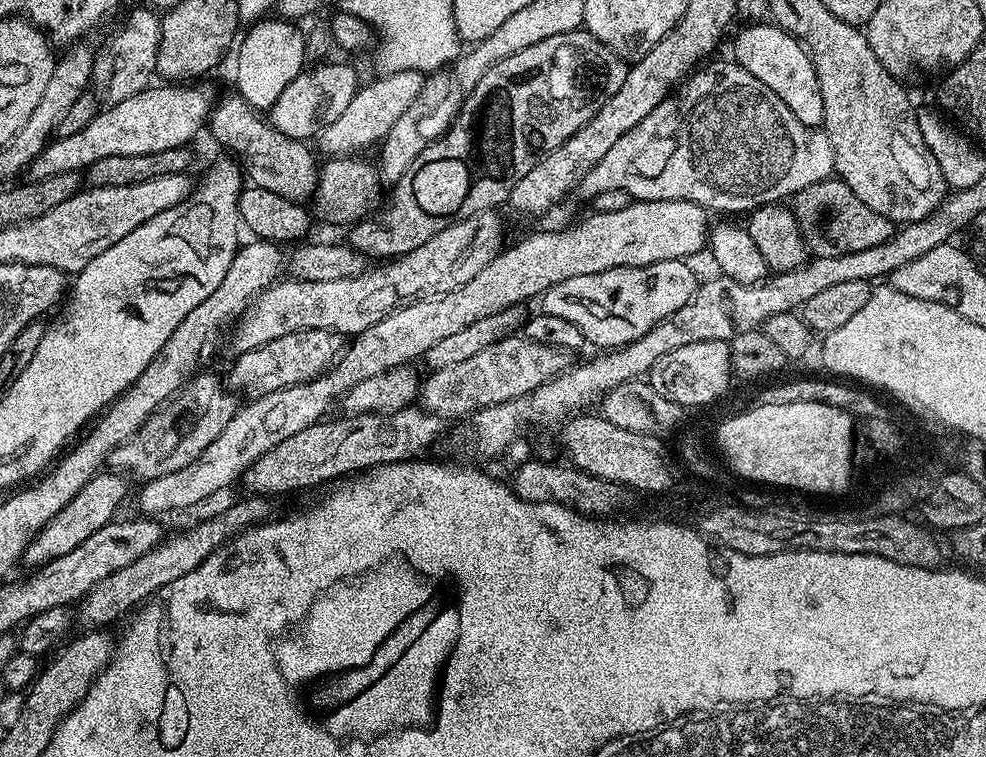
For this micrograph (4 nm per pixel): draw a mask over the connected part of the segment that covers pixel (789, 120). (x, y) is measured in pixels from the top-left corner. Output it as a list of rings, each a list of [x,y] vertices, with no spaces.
[[[731,59],[715,60],[693,71],[675,95],[650,110],[634,130],[614,142],[602,162],[580,179],[578,193],[584,202],[591,202],[602,190],[626,190],[632,200],[685,200],[713,213],[748,214],[763,204],[787,201],[806,186],[814,186],[833,175],[836,159],[824,131],[798,122],[790,106],[770,86],[758,82],[750,70]]]

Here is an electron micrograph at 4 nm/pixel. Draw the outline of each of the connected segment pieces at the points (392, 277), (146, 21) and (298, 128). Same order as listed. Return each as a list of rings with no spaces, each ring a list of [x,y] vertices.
[[[499,211],[479,212],[465,220],[454,222],[454,226],[446,226],[430,238],[430,242],[422,242],[418,250],[399,257],[391,262],[369,271],[363,276],[354,278],[336,278],[334,282],[306,282],[295,278],[284,278],[264,289],[247,310],[236,321],[232,332],[233,353],[249,352],[255,348],[266,346],[266,342],[274,342],[274,338],[282,338],[282,334],[294,334],[302,330],[326,330],[339,332],[345,338],[355,338],[370,326],[382,322],[395,308],[404,308],[426,298],[434,298],[446,294],[450,290],[458,290],[458,286],[466,286],[470,278],[474,278],[481,270],[486,270],[495,256],[502,251],[500,239],[504,236],[504,224],[500,221]]]
[[[151,7],[136,8],[121,26],[120,33],[101,52],[95,53],[91,87],[105,105],[122,102],[122,98],[130,98],[153,83],[152,76],[157,75],[160,21],[161,17]]]
[[[320,62],[298,74],[270,109],[270,123],[282,134],[286,134],[291,140],[303,140],[305,142],[319,137],[320,132],[330,122],[342,118],[346,106],[350,106],[350,98],[354,98],[358,81],[356,72],[348,64],[328,64]]]

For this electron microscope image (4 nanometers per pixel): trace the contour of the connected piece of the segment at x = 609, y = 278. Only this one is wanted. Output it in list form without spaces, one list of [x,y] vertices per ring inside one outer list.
[[[667,260],[650,266],[615,268],[602,274],[582,274],[582,278],[553,284],[542,302],[550,308],[554,318],[574,322],[589,345],[597,344],[600,350],[623,348],[640,340],[642,334],[678,310],[678,306],[692,295],[694,283],[680,268],[683,267],[674,267],[673,261]]]

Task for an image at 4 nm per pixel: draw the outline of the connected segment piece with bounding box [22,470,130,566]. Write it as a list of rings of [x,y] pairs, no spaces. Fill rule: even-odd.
[[[115,470],[97,472],[95,478],[86,482],[86,486],[82,486],[82,490],[62,508],[60,513],[50,518],[50,522],[46,522],[46,526],[24,551],[23,563],[34,566],[48,564],[54,558],[62,558],[62,554],[70,554],[74,546],[82,546],[82,542],[86,542],[86,538],[90,538],[94,530],[102,530],[102,526],[112,523],[119,513],[116,511],[119,510],[120,503],[128,496],[128,484],[130,485],[129,477]]]

